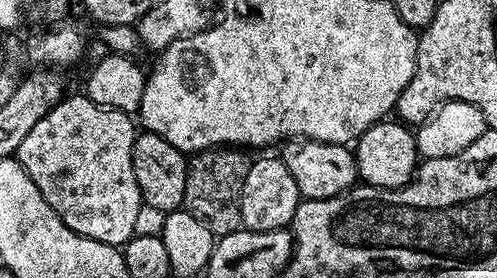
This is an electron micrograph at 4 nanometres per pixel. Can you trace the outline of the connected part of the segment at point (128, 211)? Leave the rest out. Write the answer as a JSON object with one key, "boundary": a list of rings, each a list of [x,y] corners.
{"boundary":[[[85,94],[70,96],[60,100],[56,108],[49,110],[49,114],[45,114],[45,118],[41,118],[29,134],[25,134],[25,142],[21,142],[17,159],[29,178],[33,178],[37,190],[41,190],[41,198],[49,202],[51,209],[61,218],[61,222],[65,222],[65,226],[69,226],[69,230],[102,244],[122,246],[135,235],[133,225],[137,210],[144,203],[131,161],[137,135],[136,121],[128,113],[93,102]]]}

